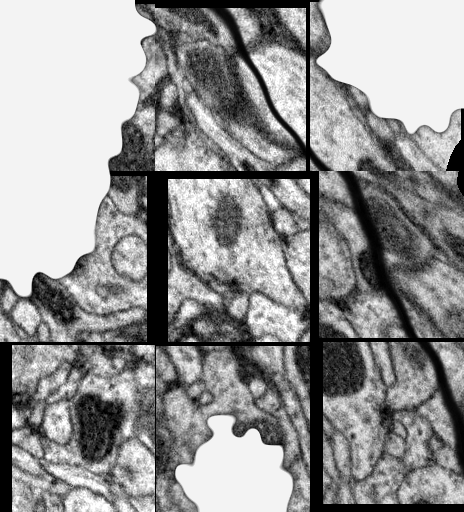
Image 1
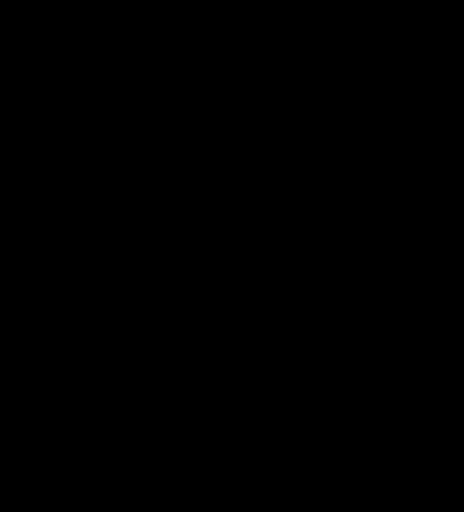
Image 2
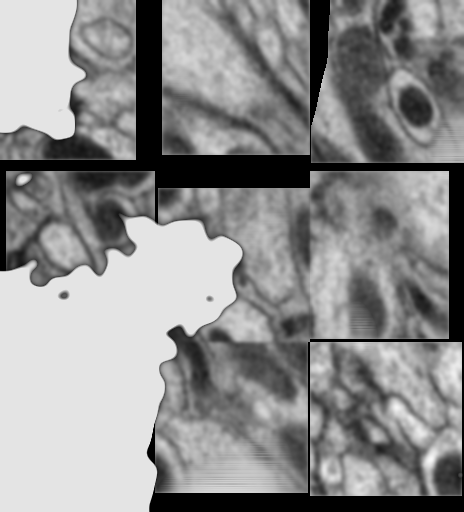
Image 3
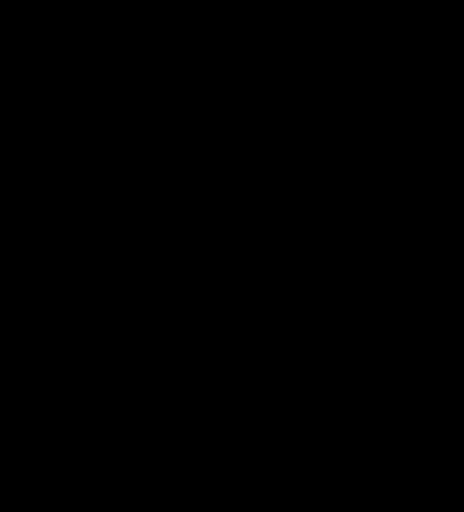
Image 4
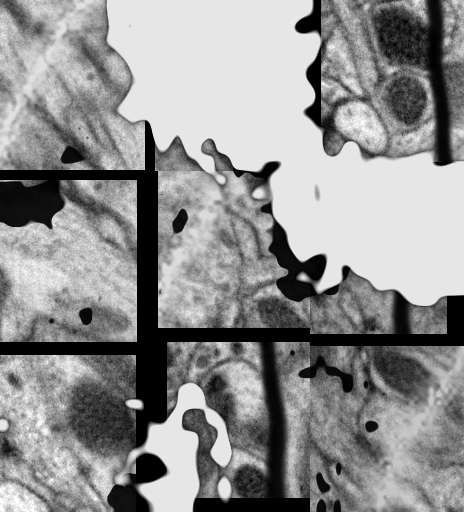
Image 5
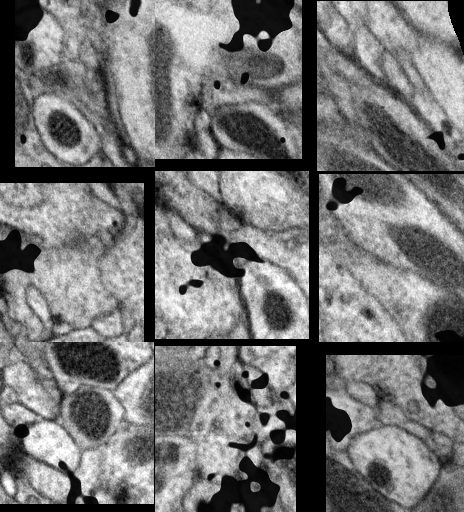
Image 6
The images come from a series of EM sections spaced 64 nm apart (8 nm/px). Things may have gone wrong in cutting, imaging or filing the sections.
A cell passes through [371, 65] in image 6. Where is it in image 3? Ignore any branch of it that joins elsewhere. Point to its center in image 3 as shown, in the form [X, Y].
[269, 43]

